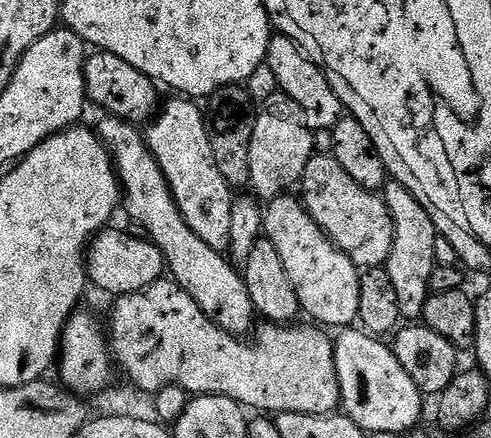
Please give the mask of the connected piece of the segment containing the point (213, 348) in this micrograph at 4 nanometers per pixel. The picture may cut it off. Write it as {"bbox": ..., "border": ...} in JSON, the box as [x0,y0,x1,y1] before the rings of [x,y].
{"bbox":[111,280,342,416],"border":[[[162,280],[160,282],[156,282],[155,284],[151,284],[147,289],[140,290],[139,292],[135,292],[134,294],[122,294],[114,302],[117,303],[115,303],[113,306],[113,330],[111,326],[111,353],[114,359],[116,359],[116,361],[119,363],[120,369],[122,366],[122,368],[125,369],[126,372],[133,378],[133,380],[131,380],[132,385],[138,388],[139,390],[156,392],[162,390],[164,386],[178,385],[182,386],[182,388],[186,390],[187,393],[190,394],[191,396],[200,396],[203,394],[214,394],[215,396],[227,396],[231,400],[240,402],[242,406],[248,408],[250,411],[257,410],[253,412],[264,412],[266,415],[269,416],[286,414],[287,412],[295,412],[296,414],[306,414],[307,416],[319,416],[320,414],[334,413],[334,411],[336,411],[338,407],[342,405],[341,388],[337,383],[337,369],[335,368],[335,360],[333,359],[334,339],[332,337],[328,338],[328,336],[325,335],[328,333],[326,333],[324,329],[318,328],[316,325],[308,324],[309,326],[301,326],[302,324],[261,324],[256,327],[255,333],[252,335],[252,338],[254,337],[253,342],[245,342],[249,340],[242,340],[236,334],[228,334],[227,331],[225,331],[222,326],[215,325],[214,322],[211,321],[209,317],[205,315],[204,312],[199,308],[199,304],[195,304],[195,300],[191,300],[191,296],[187,296],[187,292],[183,292],[183,288],[181,286],[178,286],[177,283],[172,280]]]}

